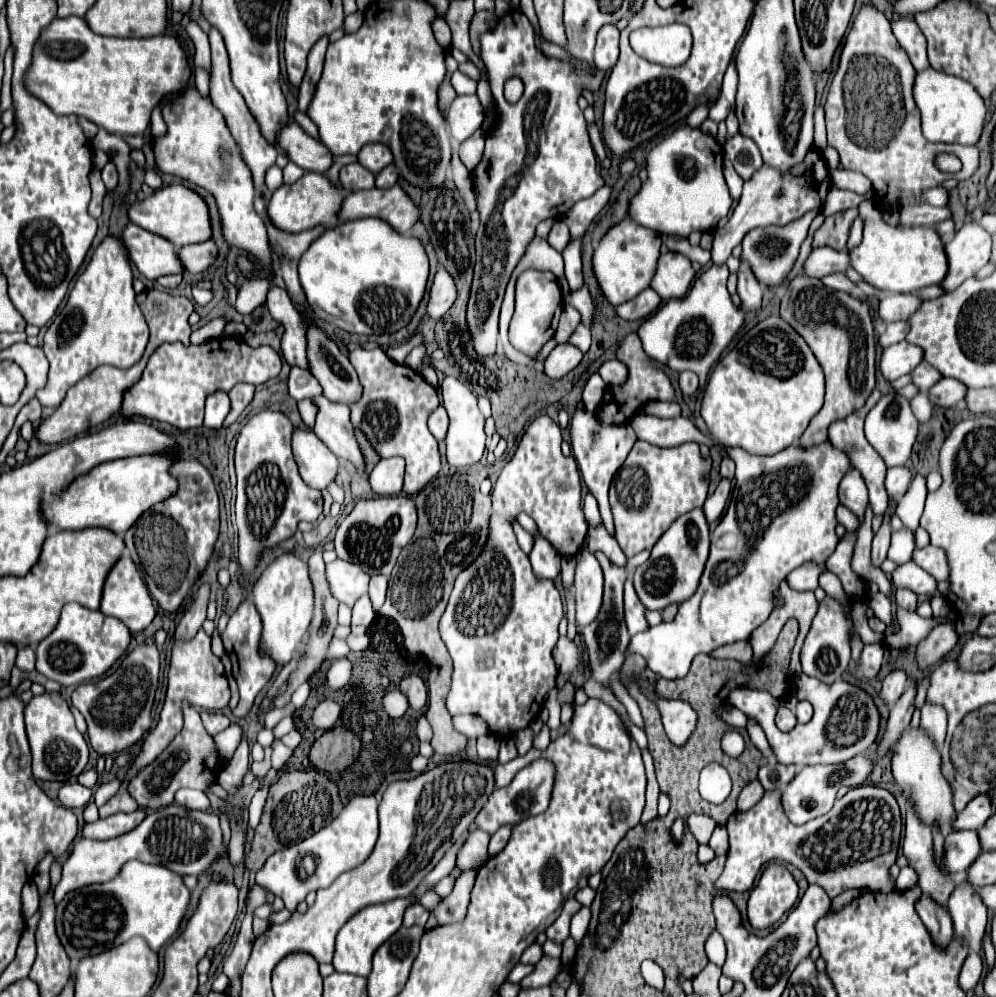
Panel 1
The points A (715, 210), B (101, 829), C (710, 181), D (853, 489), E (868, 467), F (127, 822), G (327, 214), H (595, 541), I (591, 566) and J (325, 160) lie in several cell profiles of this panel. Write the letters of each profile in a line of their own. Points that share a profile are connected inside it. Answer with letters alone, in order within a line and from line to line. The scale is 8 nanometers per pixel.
A C
B F
D
E
G
H
I
J

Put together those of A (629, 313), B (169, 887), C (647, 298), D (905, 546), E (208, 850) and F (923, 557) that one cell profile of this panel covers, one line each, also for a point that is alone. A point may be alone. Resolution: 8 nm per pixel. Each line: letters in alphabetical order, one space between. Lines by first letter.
A C
B
D
E
F

